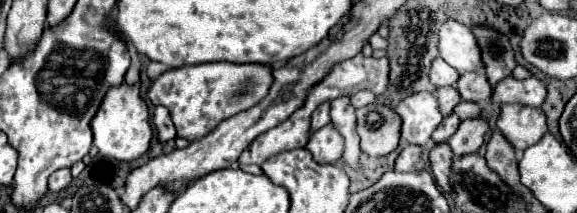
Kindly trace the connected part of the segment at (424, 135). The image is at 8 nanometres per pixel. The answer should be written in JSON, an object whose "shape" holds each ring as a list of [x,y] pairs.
{"shape":[[[413,93],[405,97],[395,109],[403,121],[403,143],[427,145],[431,133],[441,125],[443,115],[437,109],[437,97],[433,93]]]}

